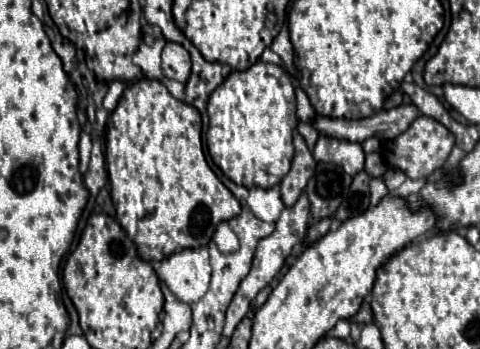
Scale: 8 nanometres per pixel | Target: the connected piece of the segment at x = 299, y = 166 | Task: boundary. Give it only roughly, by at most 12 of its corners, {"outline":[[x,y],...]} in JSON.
{"outline":[[298,133],[288,175],[280,181],[286,207],[298,201],[316,167]]}

